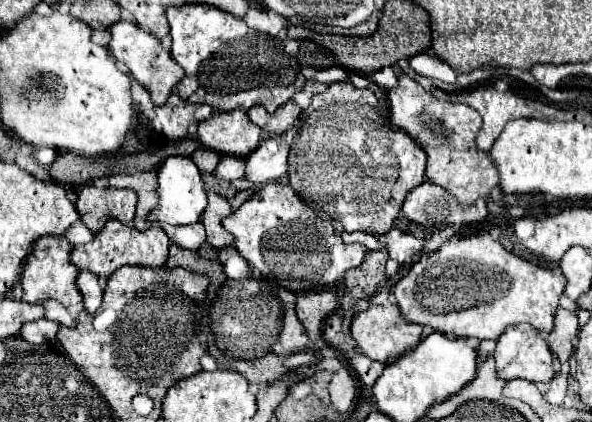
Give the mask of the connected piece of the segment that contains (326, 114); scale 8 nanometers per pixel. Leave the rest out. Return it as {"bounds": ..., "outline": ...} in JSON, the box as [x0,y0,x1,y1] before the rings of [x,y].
{"bounds":[289,82,427,236],"outline":[[[351,82],[329,84],[327,90],[313,96],[309,108],[299,116],[297,136],[289,154],[289,184],[309,208],[333,218],[335,222],[345,222],[337,220],[341,216],[355,216],[359,222],[357,230],[375,236],[393,228],[405,196],[423,182],[427,164],[425,150],[403,130],[391,130],[387,120],[389,114],[383,110],[389,110],[389,104],[377,98],[369,88],[359,90]]]}

